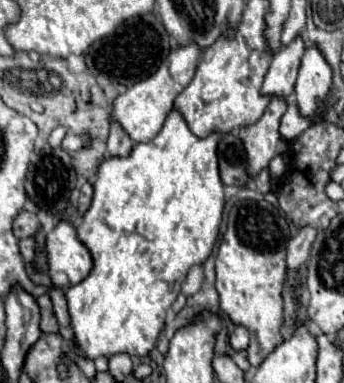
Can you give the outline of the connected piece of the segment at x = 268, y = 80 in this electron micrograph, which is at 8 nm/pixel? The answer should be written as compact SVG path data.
M297 37L291 45L281 47L281 51L275 53L271 59L271 67L261 87L261 95L279 97L279 99L291 97L303 53L305 53L305 47L301 37Z

